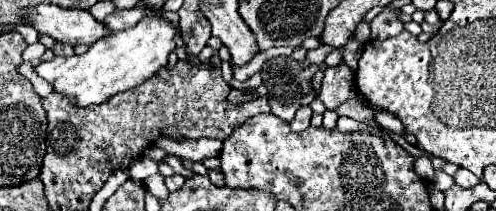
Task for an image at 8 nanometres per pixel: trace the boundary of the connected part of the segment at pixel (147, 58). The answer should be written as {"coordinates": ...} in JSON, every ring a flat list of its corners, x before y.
{"coordinates":[[145,16,137,26,121,32,113,32,111,38,95,42,81,56,71,56,71,58,55,56,49,62,41,62,33,70,53,86,53,92,63,94,75,106,87,108,93,104,107,102,111,96,139,86,159,68,167,66,169,52,175,48,173,42,175,34,177,28,169,24,165,18]]}

